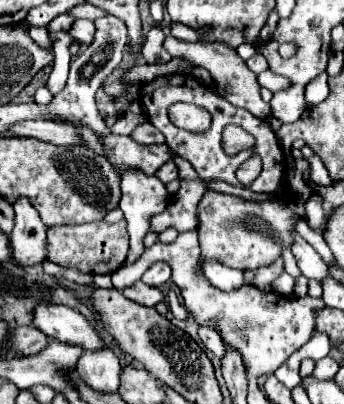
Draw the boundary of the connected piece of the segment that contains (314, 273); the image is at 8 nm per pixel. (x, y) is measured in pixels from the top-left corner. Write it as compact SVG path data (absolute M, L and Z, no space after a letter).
M296 234L296 248L292 248L292 254L298 260L298 266L302 270L302 274L308 280L316 280L318 284L322 284L324 278L328 278L328 266L326 262L320 258L320 254L302 238Z

